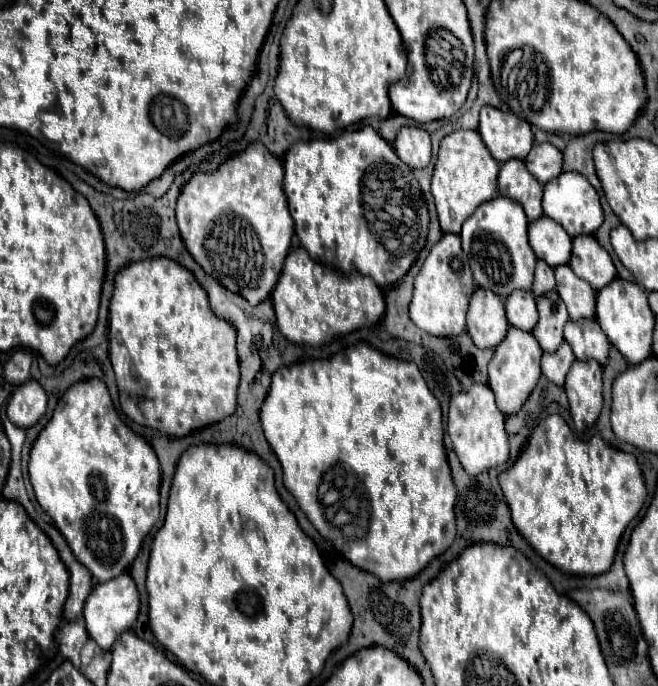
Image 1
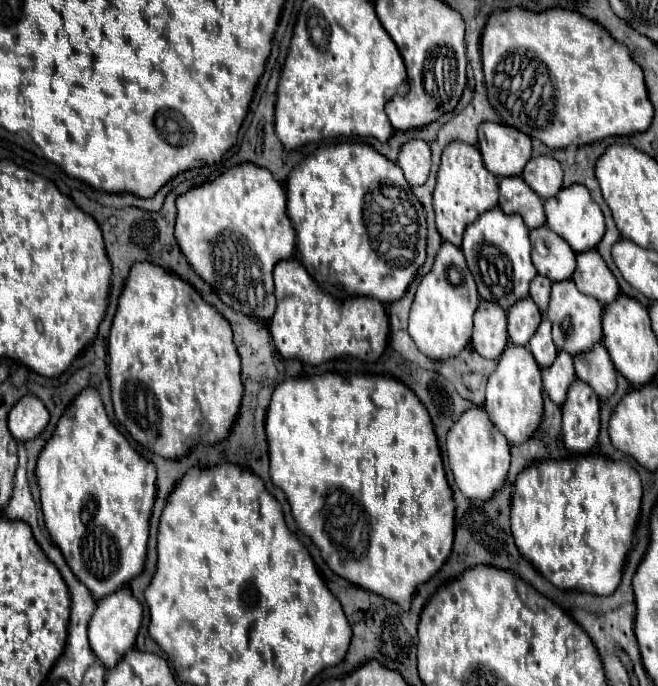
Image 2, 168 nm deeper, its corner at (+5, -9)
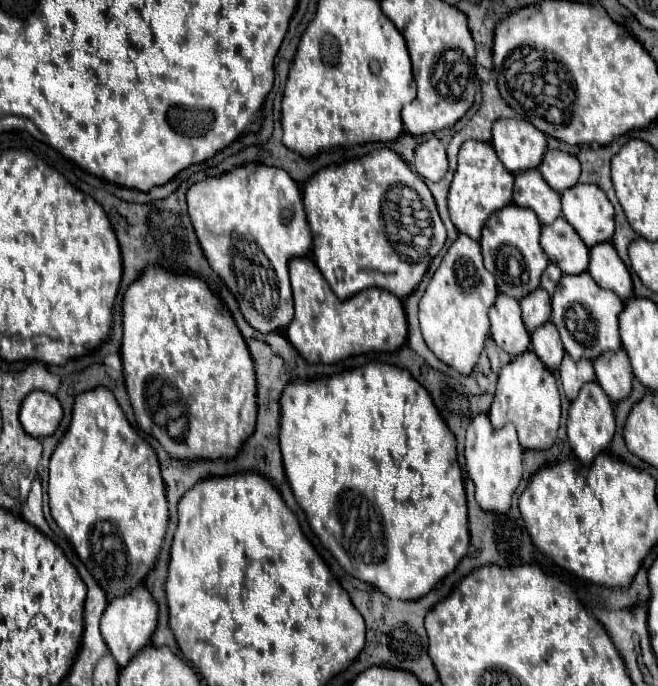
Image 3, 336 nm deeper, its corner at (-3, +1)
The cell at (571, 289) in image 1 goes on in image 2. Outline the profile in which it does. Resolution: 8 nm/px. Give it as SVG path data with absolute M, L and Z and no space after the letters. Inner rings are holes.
M574 281L554 283L550 291L550 303L544 315L552 323L552 339L556 349L570 355L582 355L592 351L594 345L602 341L602 309L604 305L598 303L598 299L580 293Z

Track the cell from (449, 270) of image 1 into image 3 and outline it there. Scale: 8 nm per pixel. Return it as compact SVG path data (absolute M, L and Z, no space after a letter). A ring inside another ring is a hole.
M460 235L448 247L448 253L432 275L418 305L420 329L428 349L446 365L468 375L476 365L488 337L488 309L494 303L496 295L496 281L482 263L478 241Z

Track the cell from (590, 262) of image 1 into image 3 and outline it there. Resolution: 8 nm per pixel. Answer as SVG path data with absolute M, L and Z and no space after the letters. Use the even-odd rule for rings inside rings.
M598 243L590 247L588 273L594 277L598 285L618 293L618 297L622 297L624 301L632 297L630 273L622 259L618 257L612 243Z

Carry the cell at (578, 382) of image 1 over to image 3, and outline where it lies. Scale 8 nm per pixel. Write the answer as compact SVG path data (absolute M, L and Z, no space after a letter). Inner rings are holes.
M596 381L586 383L580 389L580 395L572 401L566 427L568 427L568 441L572 445L572 451L584 465L590 465L590 461L594 461L594 457L600 455L608 447L608 443L614 435L614 427L616 427L614 407L612 407L612 401L606 397L606 393L602 391L602 387Z

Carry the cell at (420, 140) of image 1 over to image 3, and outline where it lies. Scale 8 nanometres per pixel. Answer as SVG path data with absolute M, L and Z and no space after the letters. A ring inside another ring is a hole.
M432 137L416 147L414 169L426 181L440 181L448 169L446 149L438 137Z

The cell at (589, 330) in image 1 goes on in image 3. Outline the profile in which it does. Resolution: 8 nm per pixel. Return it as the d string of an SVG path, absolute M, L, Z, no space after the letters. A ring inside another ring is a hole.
M618 349L616 353L602 353L600 357L596 357L594 371L598 383L614 403L628 397L632 389L632 369L624 349ZM612 357L616 357L616 365L612 363Z

